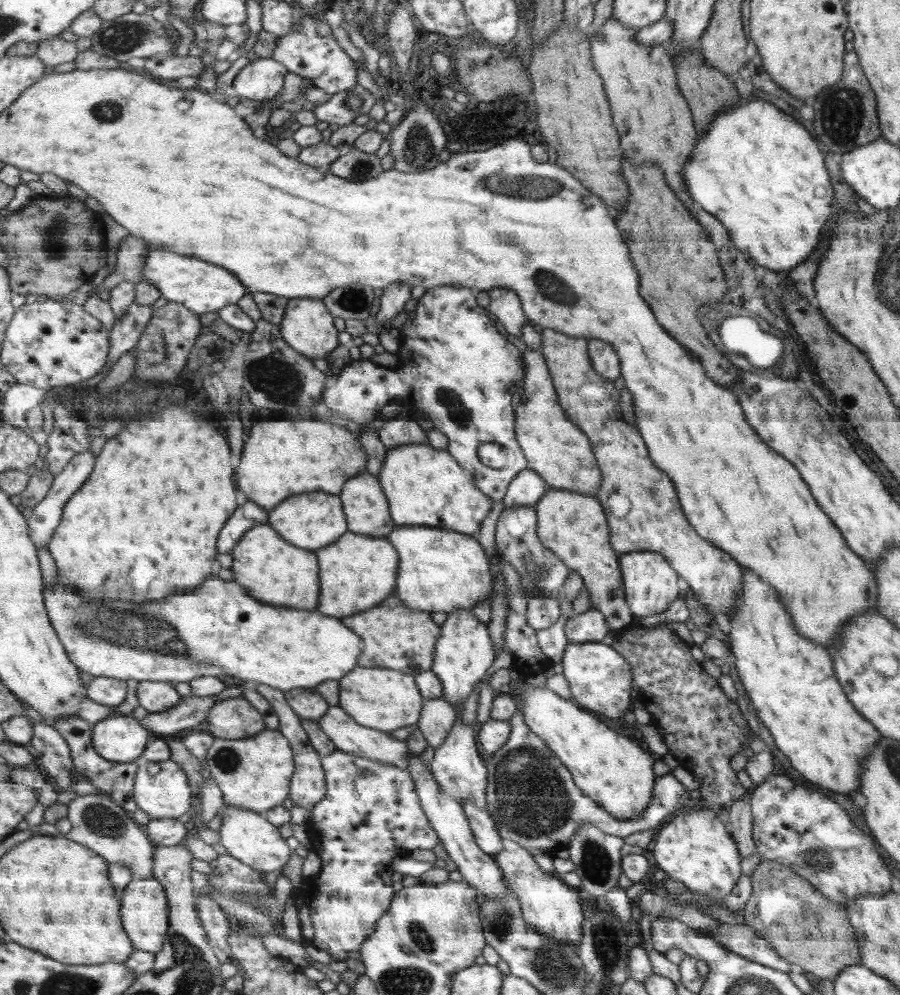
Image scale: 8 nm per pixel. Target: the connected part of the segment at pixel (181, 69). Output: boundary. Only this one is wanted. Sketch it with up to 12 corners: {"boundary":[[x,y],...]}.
{"boundary":[[148,57],[144,69],[170,79],[196,77],[206,66],[200,57]]}

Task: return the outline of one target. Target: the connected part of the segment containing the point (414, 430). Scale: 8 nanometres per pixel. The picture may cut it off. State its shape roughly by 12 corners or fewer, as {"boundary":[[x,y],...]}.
{"boundary":[[395,416],[379,431],[386,450],[428,444],[414,417]]}

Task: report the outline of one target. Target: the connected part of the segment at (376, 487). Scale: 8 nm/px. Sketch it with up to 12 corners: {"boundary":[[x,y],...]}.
{"boundary":[[378,477],[342,488],[349,531],[382,538],[396,522]]}

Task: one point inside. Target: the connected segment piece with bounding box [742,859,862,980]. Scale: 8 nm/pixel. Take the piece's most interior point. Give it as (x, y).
(814, 933)

